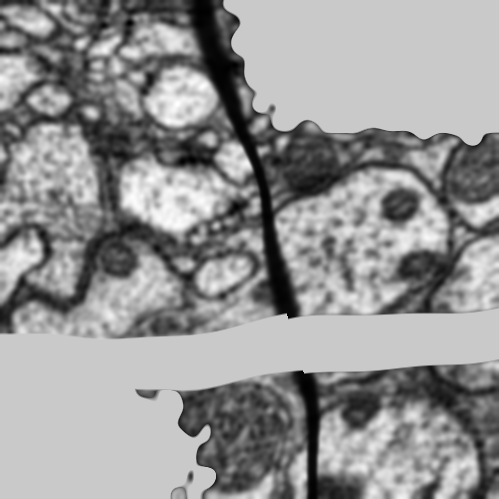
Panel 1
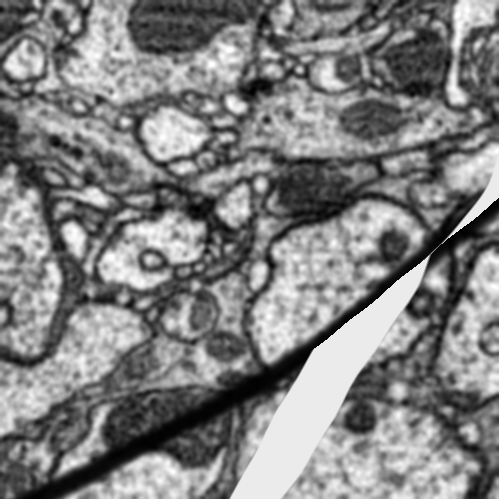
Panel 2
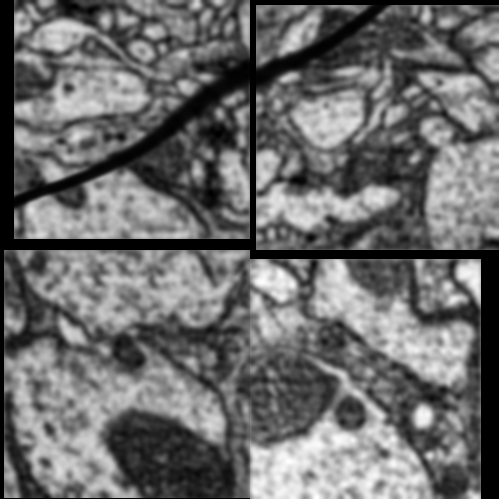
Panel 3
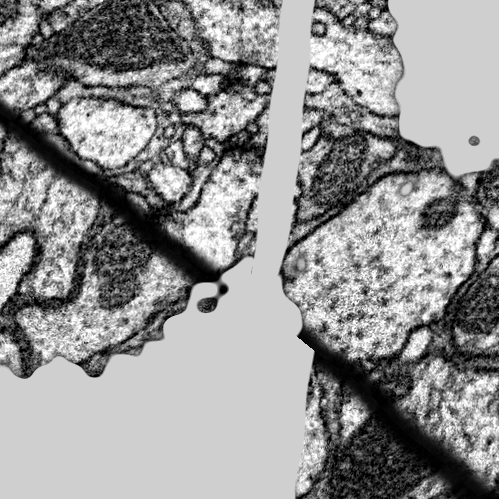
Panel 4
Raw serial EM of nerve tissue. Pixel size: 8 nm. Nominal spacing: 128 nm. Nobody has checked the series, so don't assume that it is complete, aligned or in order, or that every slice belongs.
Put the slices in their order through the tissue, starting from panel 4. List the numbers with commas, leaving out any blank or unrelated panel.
4, 3, 1, 2

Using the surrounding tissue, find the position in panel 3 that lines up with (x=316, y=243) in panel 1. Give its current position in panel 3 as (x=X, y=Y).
(x=141, y=261)

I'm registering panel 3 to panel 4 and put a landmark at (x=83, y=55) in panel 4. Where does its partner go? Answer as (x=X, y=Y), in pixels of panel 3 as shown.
(x=367, y=40)

